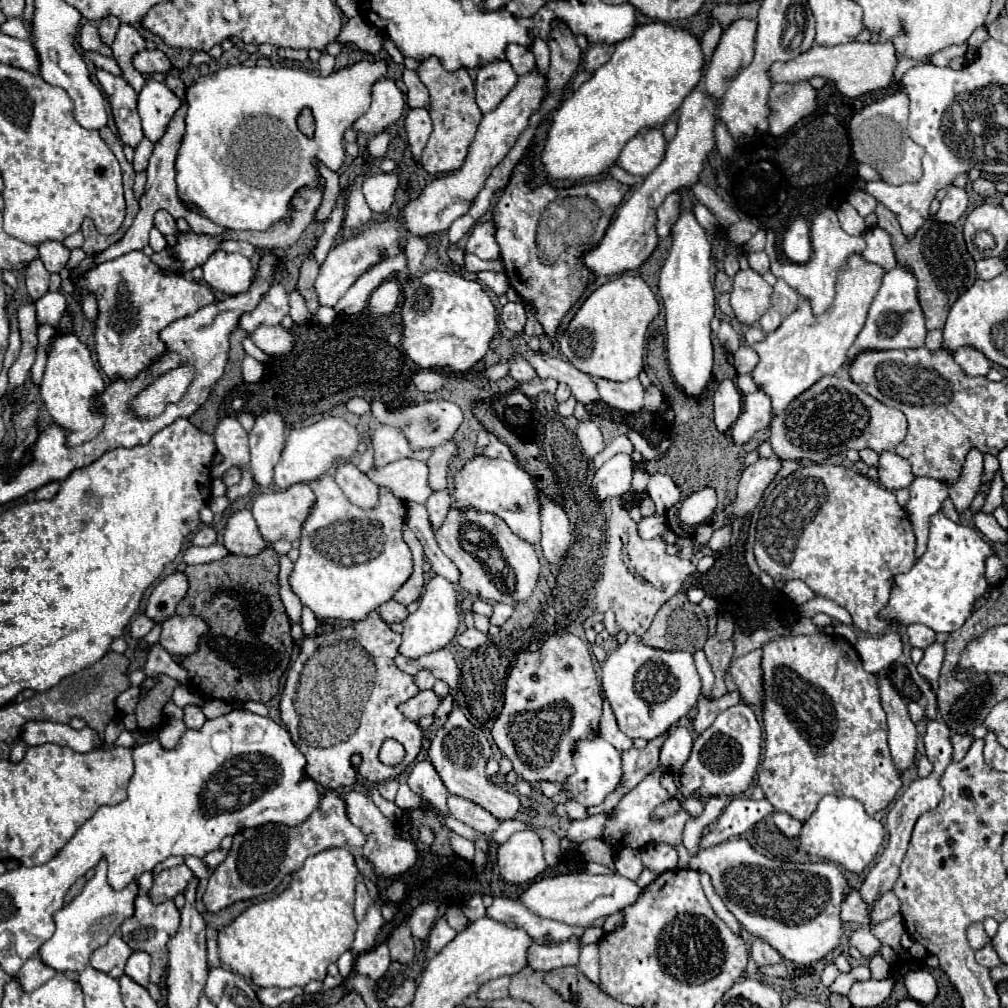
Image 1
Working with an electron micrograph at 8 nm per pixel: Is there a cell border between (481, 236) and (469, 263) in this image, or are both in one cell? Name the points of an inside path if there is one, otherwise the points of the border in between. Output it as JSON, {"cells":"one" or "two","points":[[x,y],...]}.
{"cells":"two","points":[[465,251],[469,252],[470,254],[478,256],[478,258],[481,258],[482,260],[501,260]]}

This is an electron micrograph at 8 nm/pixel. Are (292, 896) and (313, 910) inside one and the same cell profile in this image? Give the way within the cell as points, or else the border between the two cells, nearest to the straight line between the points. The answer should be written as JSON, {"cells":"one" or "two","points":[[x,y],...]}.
{"cells":"one","points":[[298,904]]}

